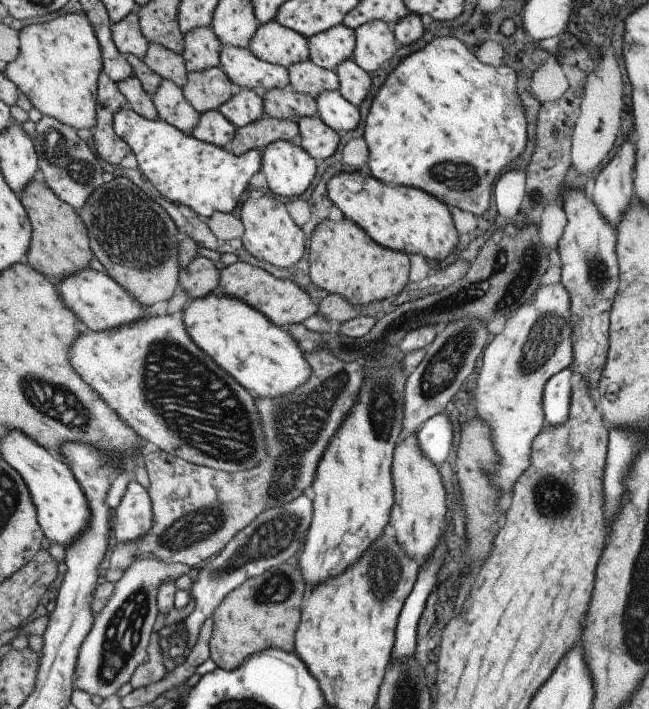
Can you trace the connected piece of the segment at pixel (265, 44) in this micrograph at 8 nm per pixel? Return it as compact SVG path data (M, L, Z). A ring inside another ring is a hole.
M275 18L264 24L258 25L254 36L250 39L250 44L247 47L256 58L268 61L275 65L282 65L286 68L295 62L309 60L307 38L295 30L282 26L282 24L280 24Z

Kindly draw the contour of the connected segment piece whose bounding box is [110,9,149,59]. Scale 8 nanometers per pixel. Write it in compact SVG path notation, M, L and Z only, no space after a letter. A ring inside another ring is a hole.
M137 9L125 16L119 23L112 23L110 30L116 48L124 56L135 54L138 58L143 58L149 42L142 34Z

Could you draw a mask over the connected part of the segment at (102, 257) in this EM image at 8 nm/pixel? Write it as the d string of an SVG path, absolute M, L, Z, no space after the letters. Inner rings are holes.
M114 177L110 183L102 183L86 199L82 210L78 210L87 228L89 245L93 256L106 268L110 275L136 302L145 309L169 301L179 285L179 240L178 227L172 217L127 177Z

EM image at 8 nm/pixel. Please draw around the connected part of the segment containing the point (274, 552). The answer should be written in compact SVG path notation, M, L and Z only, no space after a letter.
M304 493L293 498L289 503L280 499L276 505L266 507L246 528L243 528L230 539L230 542L220 551L218 556L209 558L208 563L198 576L196 583L191 586L196 606L194 611L184 621L187 631L187 648L180 656L171 659L175 666L186 661L196 646L201 628L208 617L218 608L222 599L231 590L246 582L249 578L260 576L266 570L277 564L293 560L305 544L307 532L313 519L313 500Z

